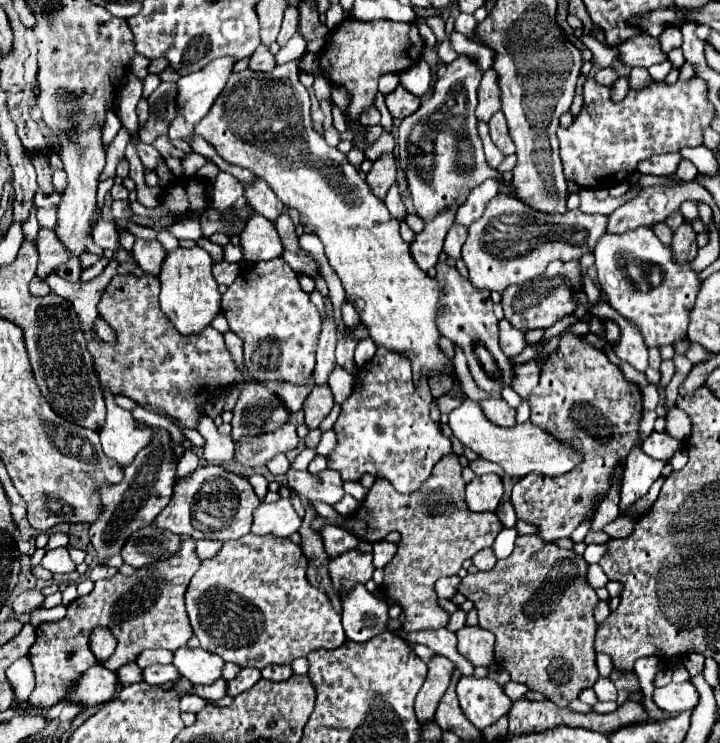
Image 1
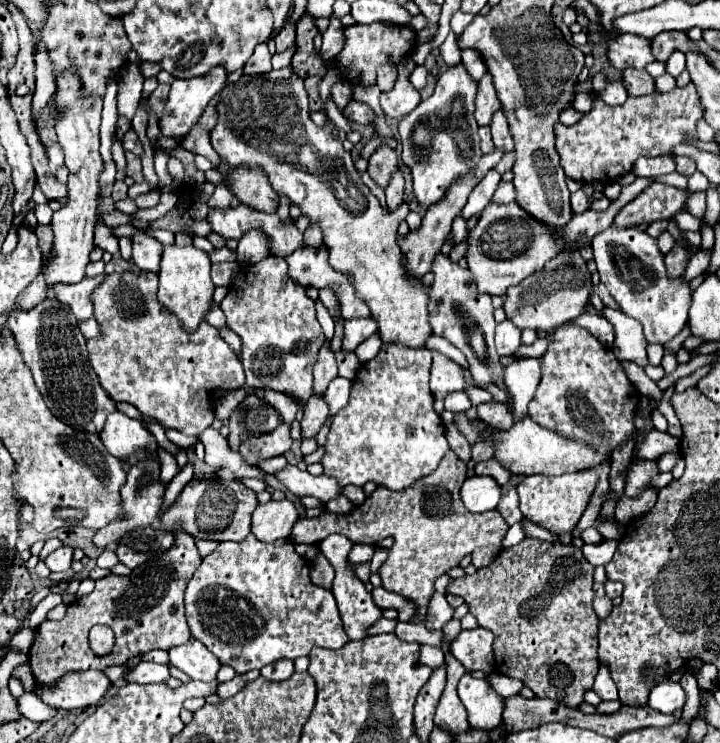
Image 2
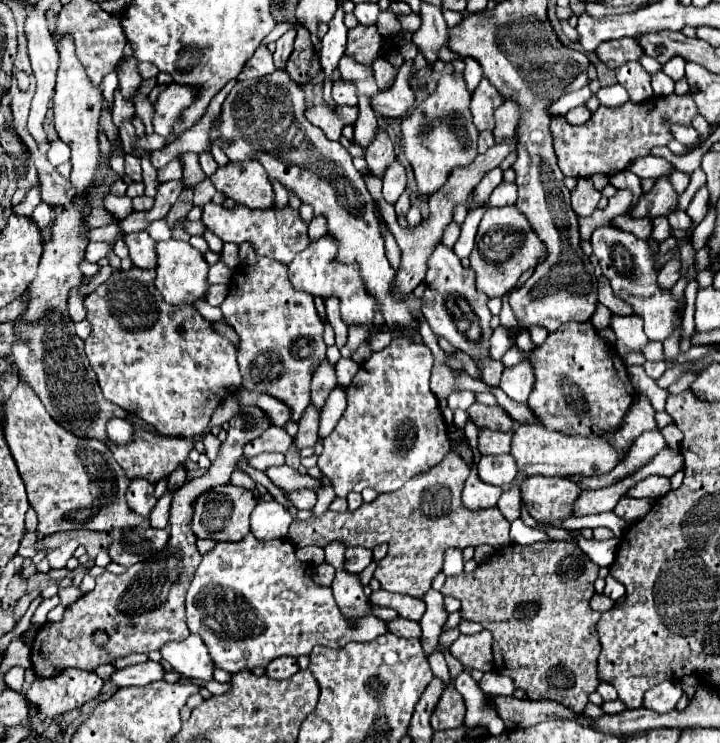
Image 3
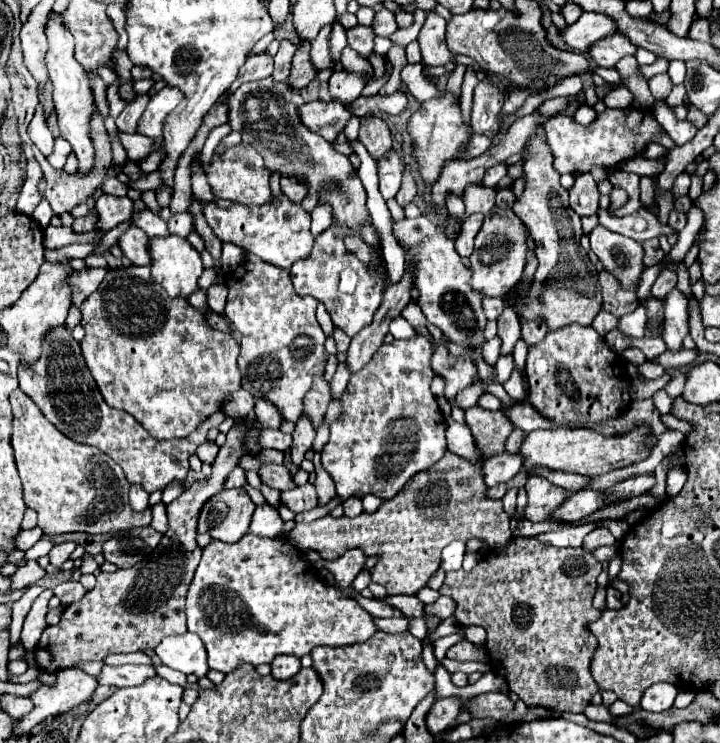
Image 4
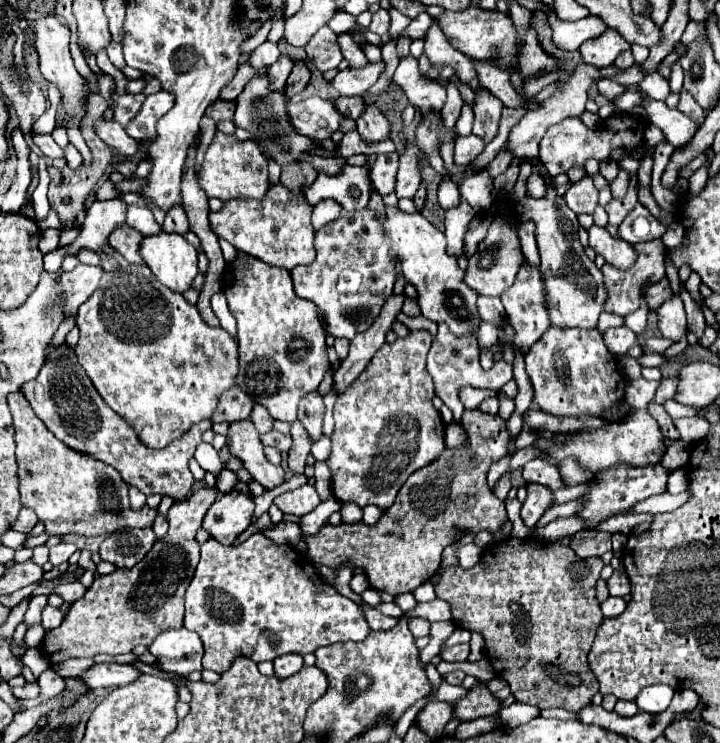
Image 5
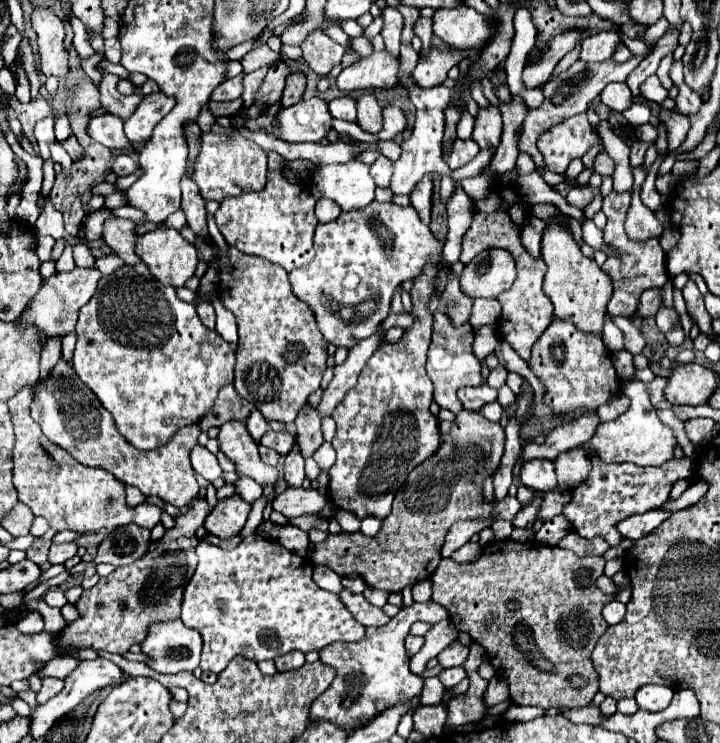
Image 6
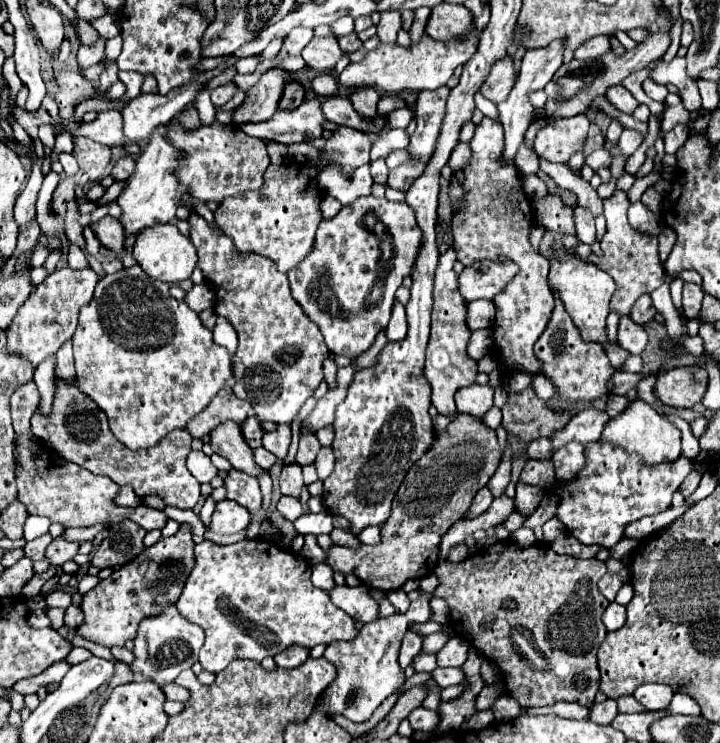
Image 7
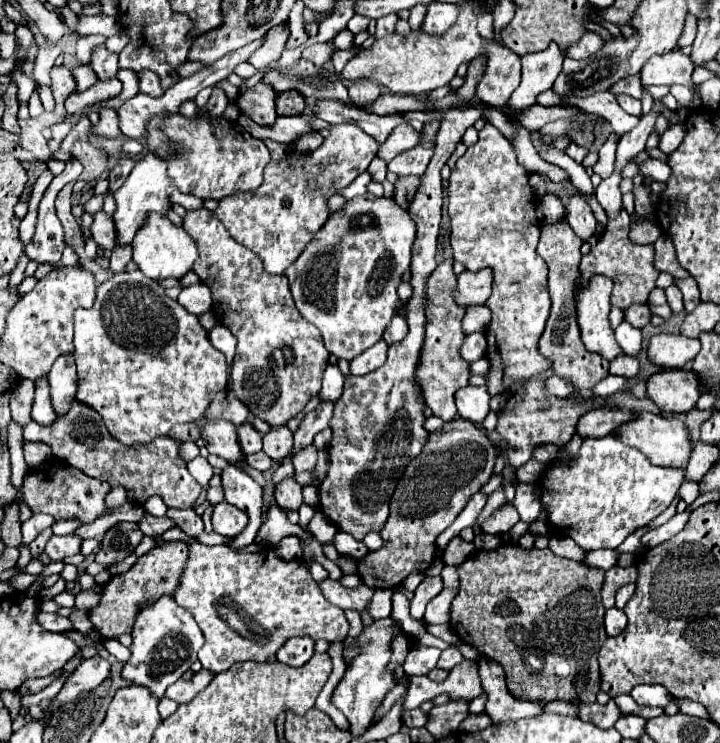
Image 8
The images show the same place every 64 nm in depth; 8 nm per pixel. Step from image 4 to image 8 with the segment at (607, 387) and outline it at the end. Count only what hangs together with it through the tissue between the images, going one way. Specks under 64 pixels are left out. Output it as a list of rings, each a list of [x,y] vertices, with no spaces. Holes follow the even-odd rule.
[[[564,222],[556,224],[544,224],[542,236],[538,242],[538,256],[548,264],[548,288],[552,298],[552,310],[550,318],[546,322],[546,330],[540,338],[540,352],[552,360],[552,370],[564,378],[570,378],[578,392],[590,390],[594,384],[598,384],[604,376],[608,376],[608,360],[604,360],[598,354],[592,354],[584,348],[578,332],[578,320],[574,316],[574,292],[578,292],[580,282],[580,246],[584,242],[574,236],[574,230]]]

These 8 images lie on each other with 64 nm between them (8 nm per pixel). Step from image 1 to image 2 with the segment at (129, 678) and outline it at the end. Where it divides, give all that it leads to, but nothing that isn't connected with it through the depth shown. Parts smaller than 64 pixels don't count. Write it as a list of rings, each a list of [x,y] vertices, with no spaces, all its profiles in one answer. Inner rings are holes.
[[[114,666],[114,668],[106,668],[104,672],[106,672],[106,676],[110,676],[112,686],[122,686],[122,684],[126,684],[126,682],[124,682],[124,674],[126,674],[128,670],[130,670],[130,668],[126,668],[126,666]]]

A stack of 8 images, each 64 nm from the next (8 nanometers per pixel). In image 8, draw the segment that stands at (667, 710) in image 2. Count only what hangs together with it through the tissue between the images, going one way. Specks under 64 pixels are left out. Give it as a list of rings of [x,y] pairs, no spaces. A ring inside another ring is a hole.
[[[640,684],[630,692],[630,696],[640,706],[662,706],[662,708],[666,708],[668,702],[672,700],[672,696],[666,692],[666,688],[660,688],[658,684]]]

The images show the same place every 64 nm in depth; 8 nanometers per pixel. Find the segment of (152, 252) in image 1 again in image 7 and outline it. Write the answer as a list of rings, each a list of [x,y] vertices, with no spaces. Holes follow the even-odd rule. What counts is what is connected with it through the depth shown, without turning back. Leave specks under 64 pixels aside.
[[[104,216],[102,220],[98,220],[92,226],[92,230],[94,230],[94,234],[96,234],[96,238],[100,240],[102,246],[106,246],[108,250],[112,250],[112,252],[116,252],[120,256],[120,260],[122,260],[122,264],[126,268],[132,268],[136,264],[134,256],[132,254],[126,254],[124,248],[122,248],[124,246],[124,240],[126,240],[124,238],[124,228],[122,228],[122,224],[116,218]]]

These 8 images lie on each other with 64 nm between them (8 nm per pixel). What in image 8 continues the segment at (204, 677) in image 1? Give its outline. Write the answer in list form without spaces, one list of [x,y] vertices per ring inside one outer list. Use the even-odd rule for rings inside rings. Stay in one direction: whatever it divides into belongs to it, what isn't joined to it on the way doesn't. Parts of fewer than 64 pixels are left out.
[[[164,594],[150,604],[142,604],[138,608],[138,616],[132,630],[132,656],[124,664],[122,678],[150,688],[158,700],[164,698],[164,692],[170,684],[174,684],[184,672],[190,670],[192,662],[196,662],[196,654],[204,644],[204,636],[194,620],[194,616],[176,604],[172,594]]]

